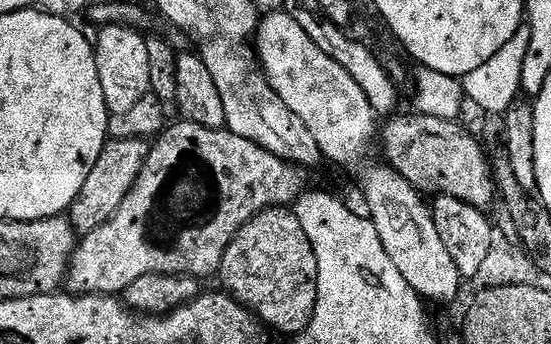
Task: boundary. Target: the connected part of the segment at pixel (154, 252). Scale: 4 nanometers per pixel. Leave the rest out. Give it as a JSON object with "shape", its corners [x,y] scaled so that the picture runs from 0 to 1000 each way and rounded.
{"shape":[[[316,355],[312,363],[301,366],[299,378],[283,395],[245,538],[238,538],[238,561],[230,561],[230,573],[223,573],[223,596],[216,596],[212,616],[187,654],[180,654],[180,666],[158,677],[142,703],[138,724],[132,727],[131,747],[125,750],[123,843],[134,858],[203,858],[212,863],[225,849],[229,834],[236,834],[240,823],[252,817],[252,805],[267,805],[267,794],[356,799],[359,805],[392,802],[401,782],[405,735],[412,724],[412,712],[419,712],[419,701],[430,686],[434,666],[441,666],[441,654],[448,654],[448,642],[456,642],[472,613],[483,613],[488,602],[525,602],[537,593],[543,570],[554,564],[557,552],[554,509],[555,500],[539,477],[514,468],[506,456],[499,456],[499,445],[485,445],[485,433],[463,422],[463,410],[448,410],[441,398],[419,387],[414,375],[394,378],[390,372],[372,372],[368,363],[354,358]]]}

